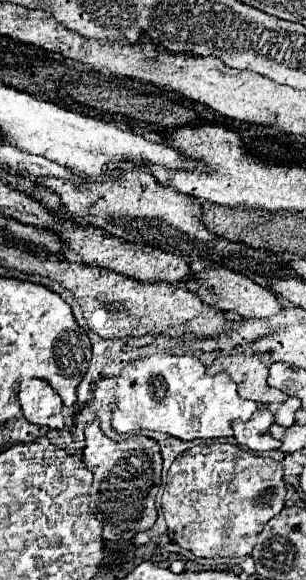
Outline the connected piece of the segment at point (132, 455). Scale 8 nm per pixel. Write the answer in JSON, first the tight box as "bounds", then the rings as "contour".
{"bounds":[84,420,162,542],"contour":[[[94,420],[86,428],[86,448],[84,448],[86,468],[94,474],[90,488],[90,508],[100,520],[104,530],[104,540],[128,542],[140,530],[150,530],[156,522],[156,492],[160,486],[162,456],[160,446],[146,436],[132,436],[124,442],[112,442],[106,438]]]}

